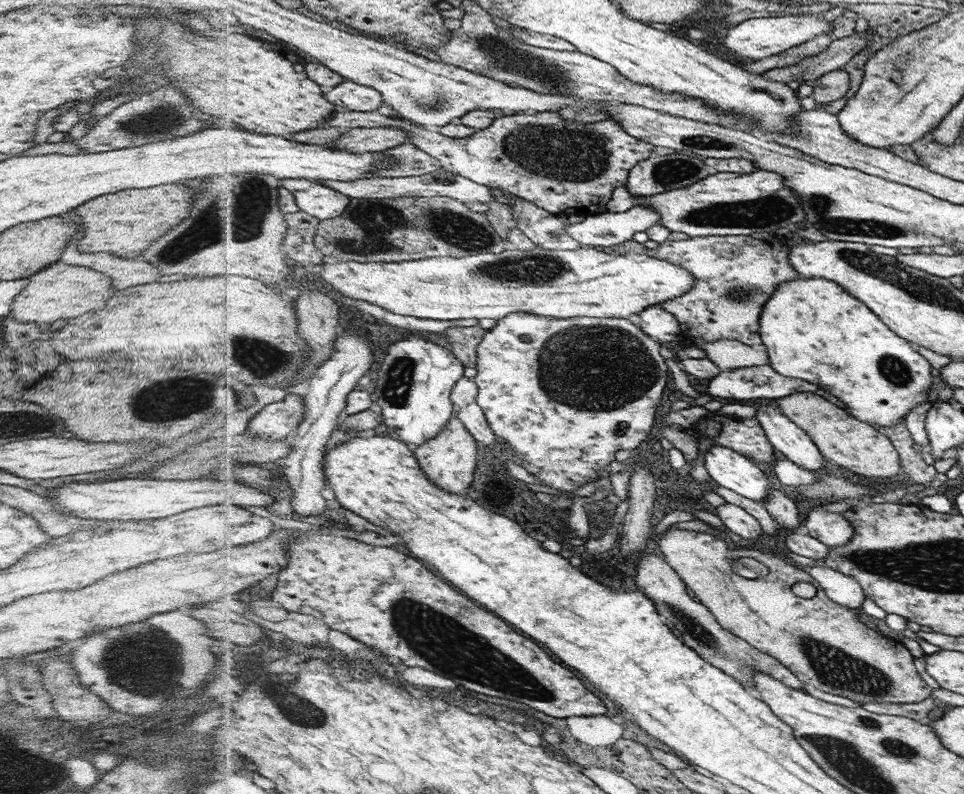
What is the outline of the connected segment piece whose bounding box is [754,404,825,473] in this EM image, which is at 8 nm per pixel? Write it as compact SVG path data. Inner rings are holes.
M761 405L754 418L761 422L762 429L779 456L784 456L794 465L810 470L811 473L822 470L825 457L816 442L809 433L782 414L779 408Z

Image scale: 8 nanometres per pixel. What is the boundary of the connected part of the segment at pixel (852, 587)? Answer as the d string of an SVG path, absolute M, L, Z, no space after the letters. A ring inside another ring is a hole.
M804 566L802 570L810 574L818 582L820 588L824 589L826 596L830 600L834 600L834 602L842 604L842 606L848 606L850 609L860 609L862 602L866 600L866 595L864 595L864 591L862 591L862 587L860 587L858 581L846 574L842 574L826 566Z

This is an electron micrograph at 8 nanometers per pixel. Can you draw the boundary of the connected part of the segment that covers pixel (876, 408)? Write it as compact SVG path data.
M801 278L798 280L788 280L785 283L781 283L776 291L773 292L773 296L770 299L770 302L766 303L764 306L764 312L766 314L761 315L760 324L762 324L762 340L766 340L766 348L768 348L768 358L770 358L770 366L778 372L778 374L784 374L784 376L790 376L790 378L800 378L800 380L806 380L806 382L810 382L810 384L818 384L822 390L830 390L830 394L834 394L840 402L844 402L844 406L846 407L846 412L848 412L851 416L857 418L857 420L864 421L865 424L872 425L877 424L880 427L892 427L896 426L896 424L901 424L905 422L905 419L908 417L908 414L918 406L925 404L926 402L930 402L930 404L934 404L934 402L929 401L929 394L933 390L933 386L935 385L935 378L932 376L932 366L930 366L930 362L922 354L918 354L916 350L912 350L912 346L910 346L911 342L905 339L905 337L898 336L898 333L895 333L893 329L889 328L885 322L880 322L880 317L877 313L874 313L872 309L869 308L868 305L865 304L864 301L858 300L857 297L854 297L852 293L846 292L844 288L837 281L826 280L826 278Z

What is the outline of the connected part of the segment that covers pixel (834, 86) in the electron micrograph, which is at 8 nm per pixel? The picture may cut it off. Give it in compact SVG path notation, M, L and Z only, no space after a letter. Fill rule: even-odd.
M844 68L827 72L813 81L815 83L811 96L814 98L818 109L846 96L850 87L850 77Z

